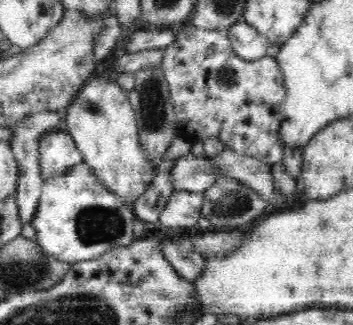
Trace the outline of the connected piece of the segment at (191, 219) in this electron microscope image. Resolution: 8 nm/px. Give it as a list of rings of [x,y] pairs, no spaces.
[[[174,191],[160,216],[160,224],[170,230],[192,230],[202,216],[204,193]]]

